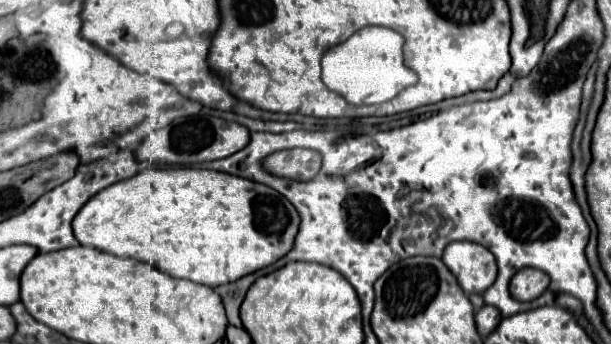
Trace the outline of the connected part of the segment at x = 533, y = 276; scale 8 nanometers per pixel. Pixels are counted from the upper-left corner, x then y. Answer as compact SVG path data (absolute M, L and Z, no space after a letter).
M520 269L510 281L510 295L516 301L532 301L548 289L550 277L538 269Z

